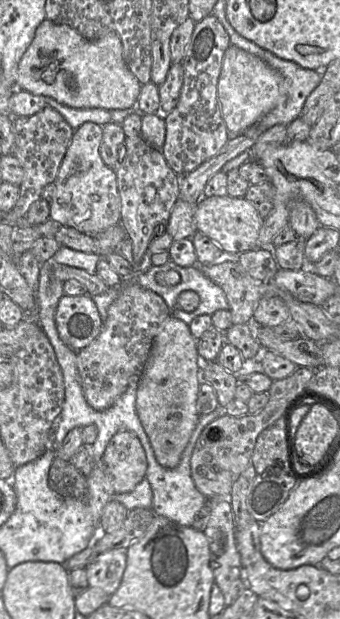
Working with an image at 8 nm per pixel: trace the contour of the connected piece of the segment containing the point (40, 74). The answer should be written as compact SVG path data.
M47 18L38 26L32 43L22 56L16 78L16 89L48 96L74 108L136 109L141 86L124 60L123 45L115 31L109 31L99 39L87 39L74 28Z

